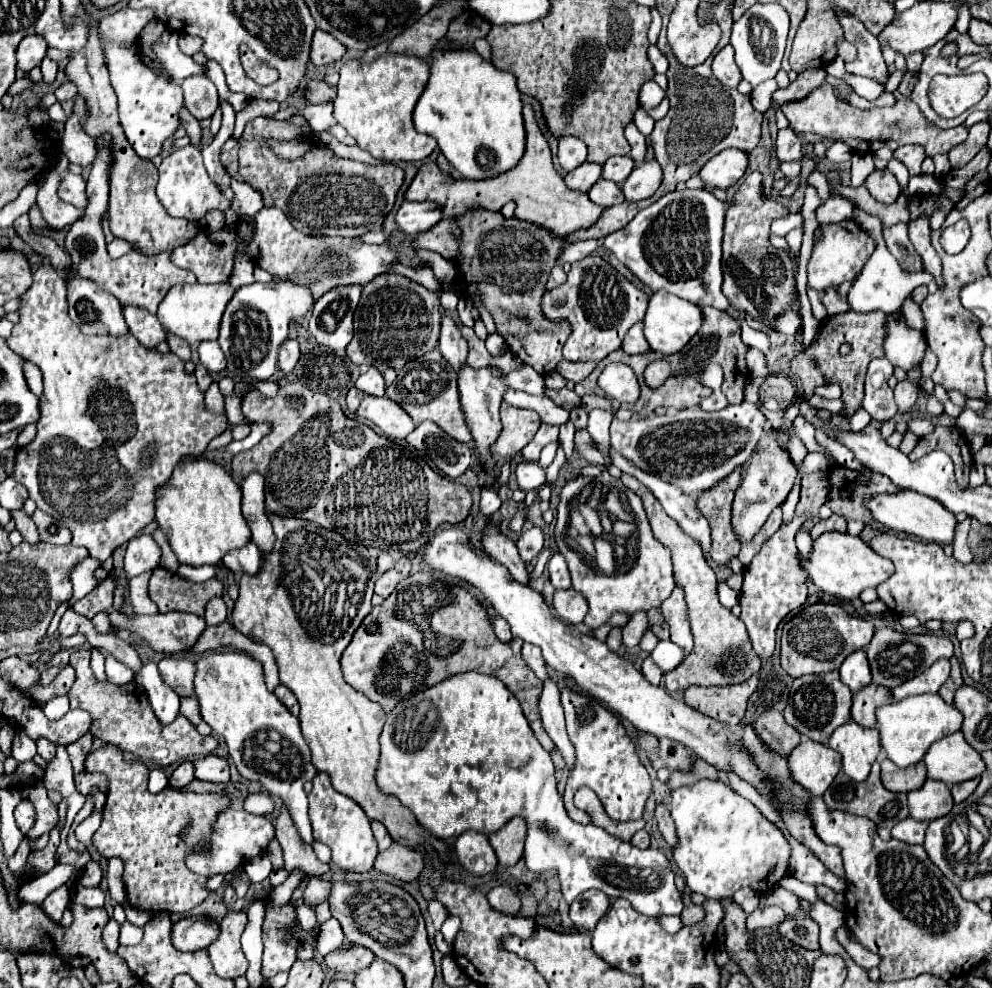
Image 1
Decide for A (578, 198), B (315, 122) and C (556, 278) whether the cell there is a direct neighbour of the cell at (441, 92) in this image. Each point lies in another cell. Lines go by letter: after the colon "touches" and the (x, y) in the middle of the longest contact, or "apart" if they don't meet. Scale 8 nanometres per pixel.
A: touches (519, 159)
B: apart
C: apart

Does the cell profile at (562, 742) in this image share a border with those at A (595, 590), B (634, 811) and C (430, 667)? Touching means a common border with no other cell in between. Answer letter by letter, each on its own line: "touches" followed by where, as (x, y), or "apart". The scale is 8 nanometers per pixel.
A: apart
B: touches (566, 729)
C: touches (541, 719)

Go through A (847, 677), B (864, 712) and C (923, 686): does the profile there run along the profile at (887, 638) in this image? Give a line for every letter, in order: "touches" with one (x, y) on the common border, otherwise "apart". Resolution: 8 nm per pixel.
A: touches (869, 664)
B: touches (882, 685)
C: touches (922, 672)

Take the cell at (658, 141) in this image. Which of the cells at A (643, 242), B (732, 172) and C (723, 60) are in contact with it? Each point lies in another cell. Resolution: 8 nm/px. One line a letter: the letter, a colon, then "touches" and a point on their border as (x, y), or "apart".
A: touches (663, 195)
B: touches (720, 153)
C: touches (717, 79)

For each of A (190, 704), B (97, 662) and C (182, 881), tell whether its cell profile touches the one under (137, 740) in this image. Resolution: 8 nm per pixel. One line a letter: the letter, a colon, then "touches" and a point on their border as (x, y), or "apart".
A: touches (188, 720)
B: touches (92, 671)
C: touches (115, 745)

